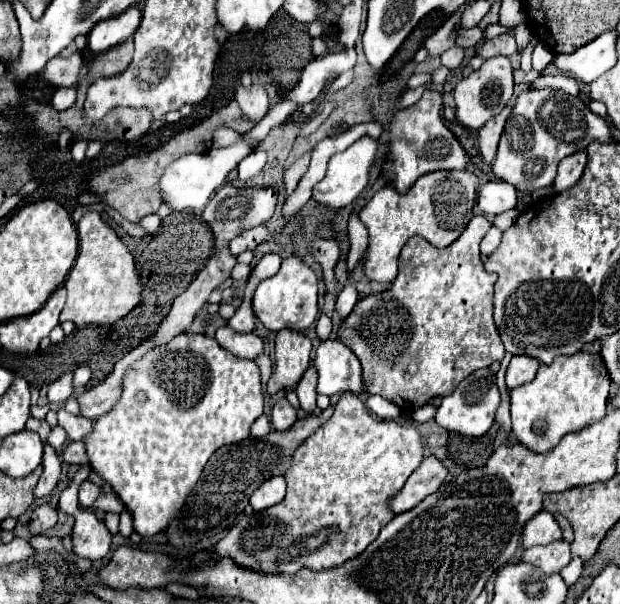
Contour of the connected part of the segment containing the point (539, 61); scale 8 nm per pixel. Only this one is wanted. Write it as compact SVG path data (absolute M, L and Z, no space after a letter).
M540 41L534 49L534 55L532 55L532 67L536 71L542 71L548 63L550 63L550 47L544 41Z

